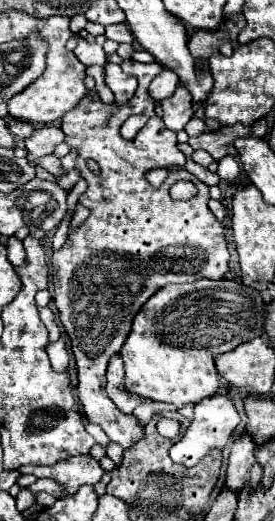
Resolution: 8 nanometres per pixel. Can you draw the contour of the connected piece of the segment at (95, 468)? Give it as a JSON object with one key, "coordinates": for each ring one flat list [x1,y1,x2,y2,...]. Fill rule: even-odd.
{"coordinates":[[90,454,86,456,74,456,58,462,56,466,22,466,22,474,36,474,38,478,52,478,60,484,64,484,66,494,74,494,84,484,96,484,100,482,104,470,96,458]]}

